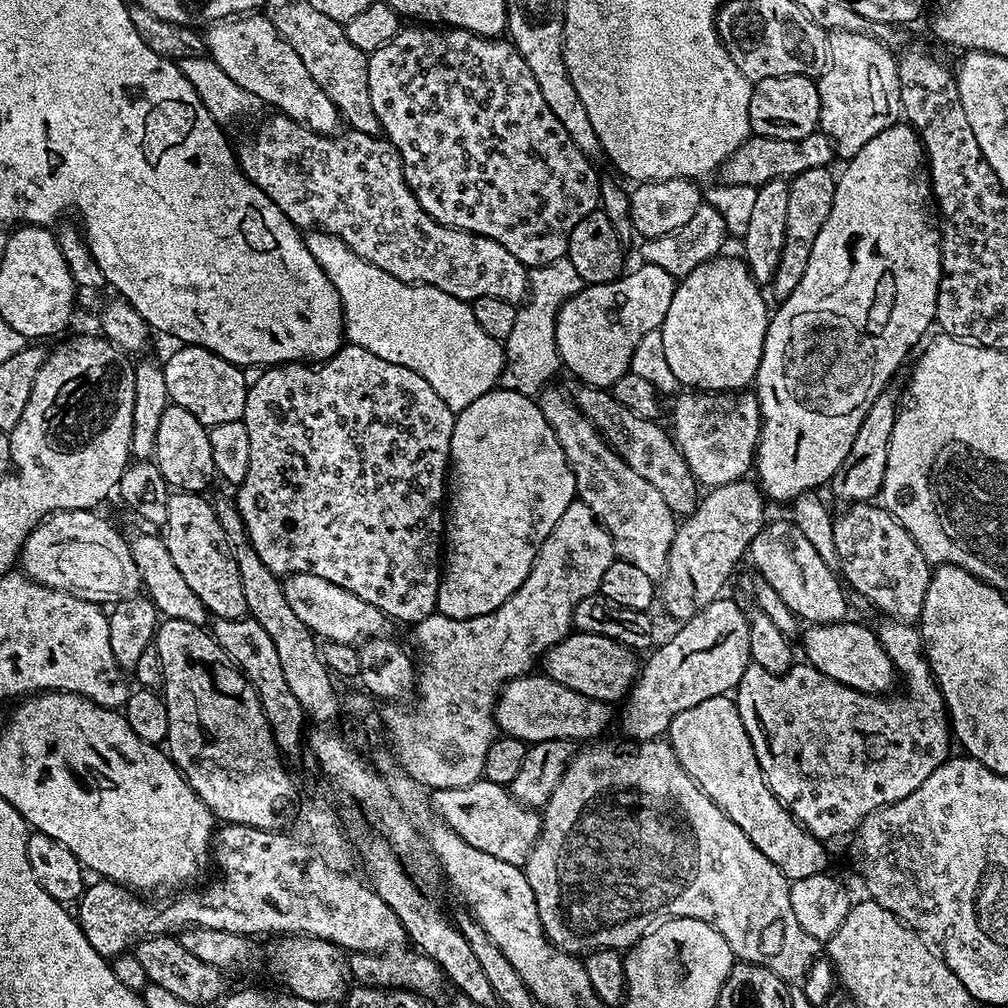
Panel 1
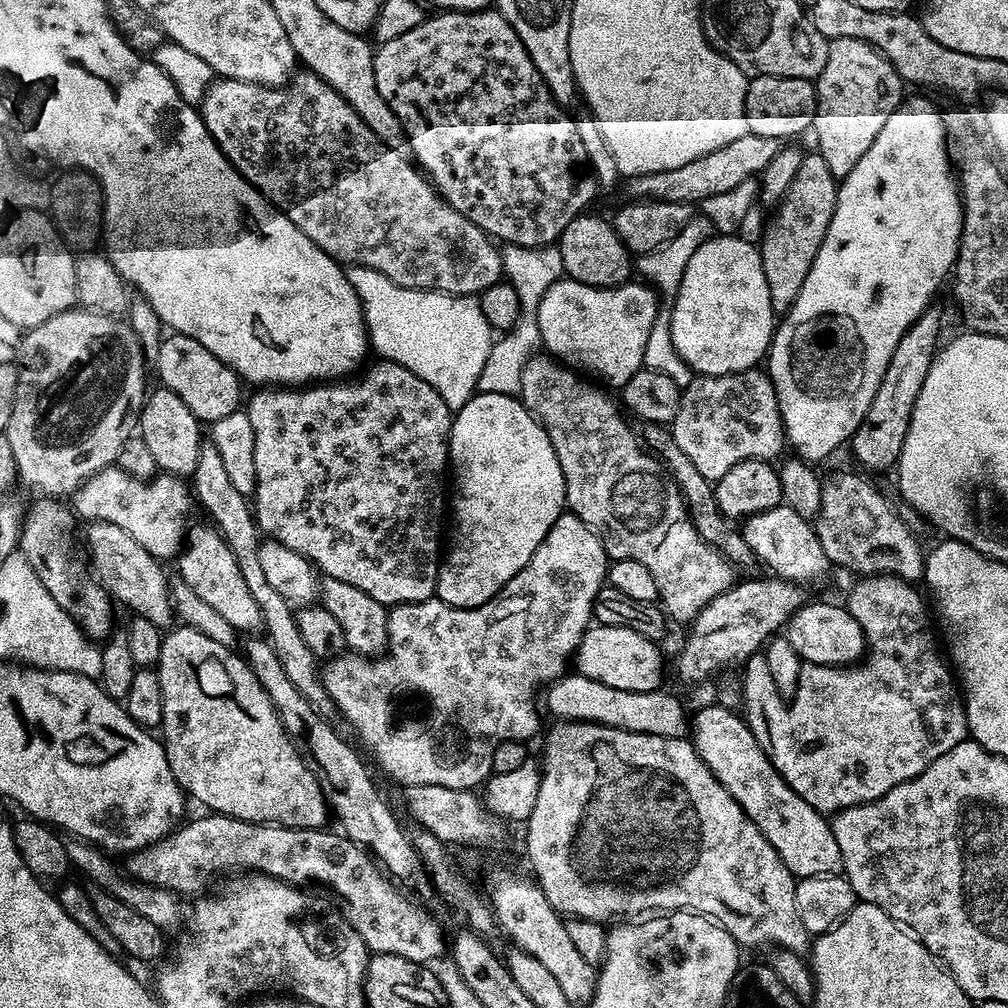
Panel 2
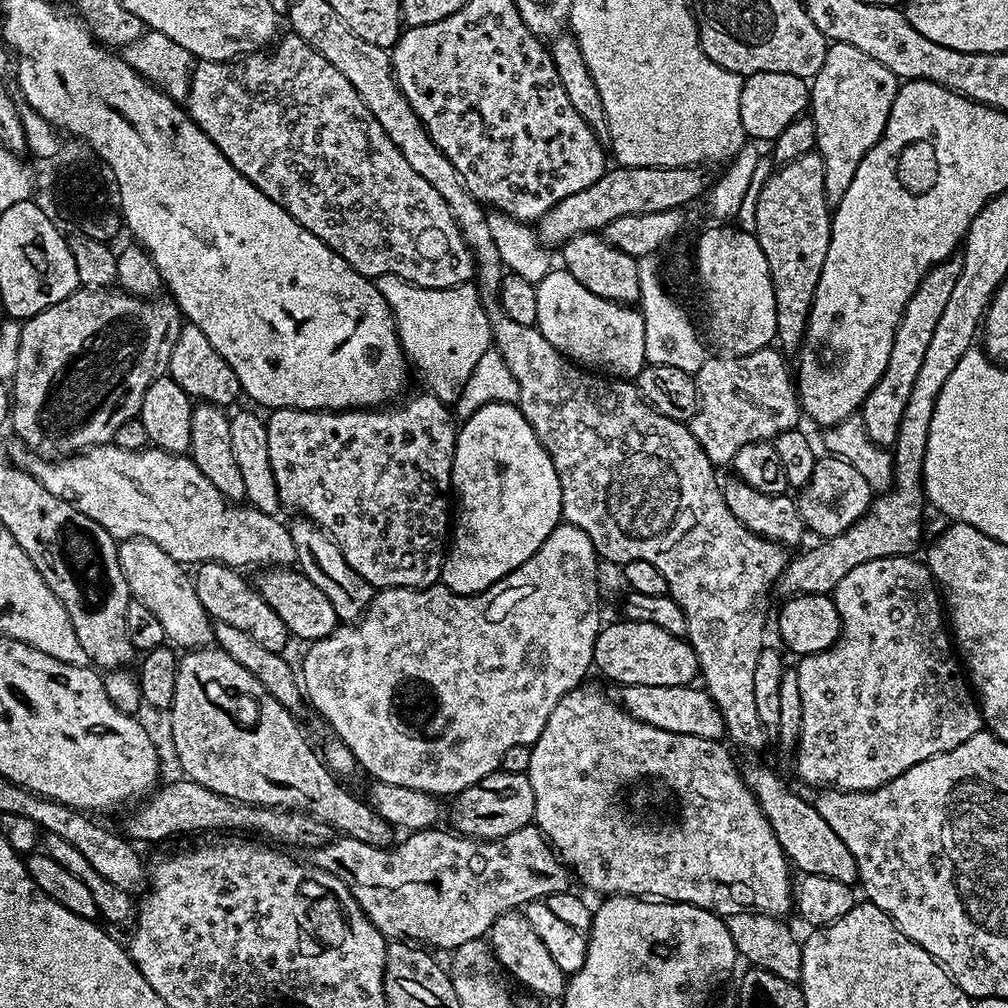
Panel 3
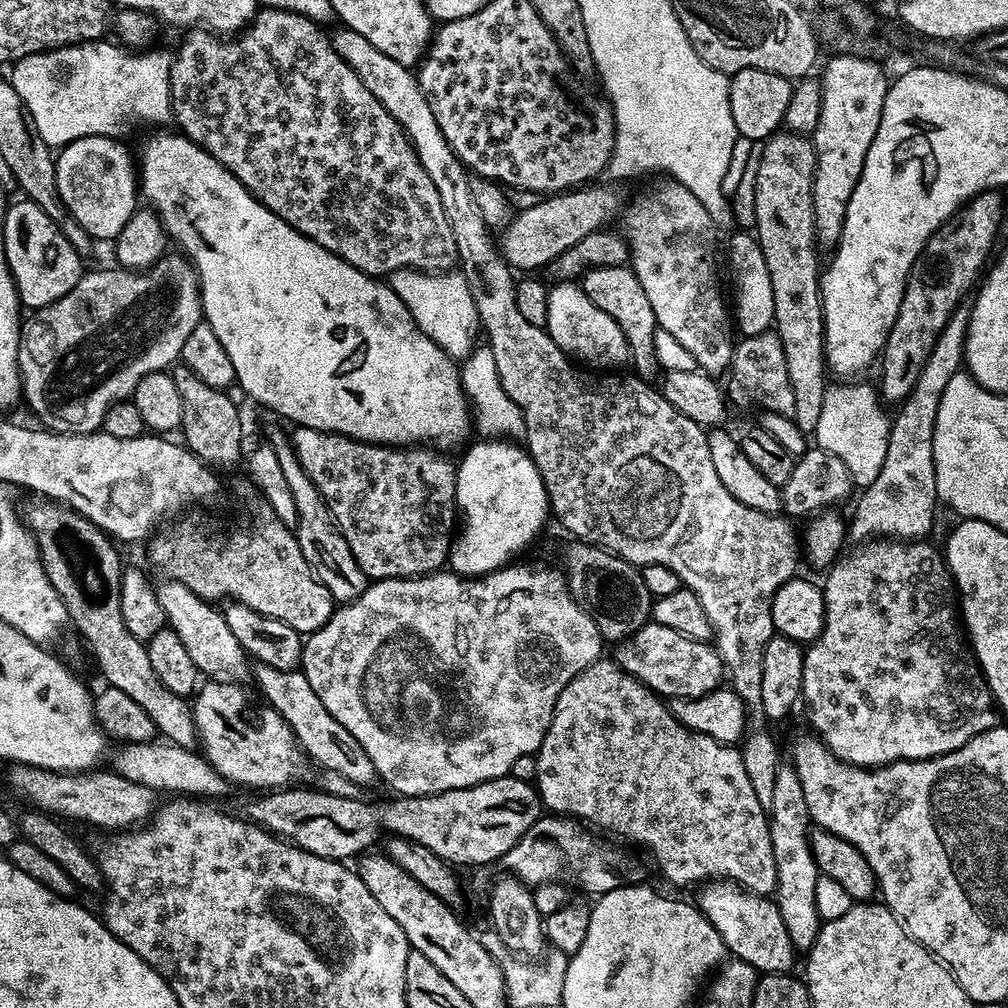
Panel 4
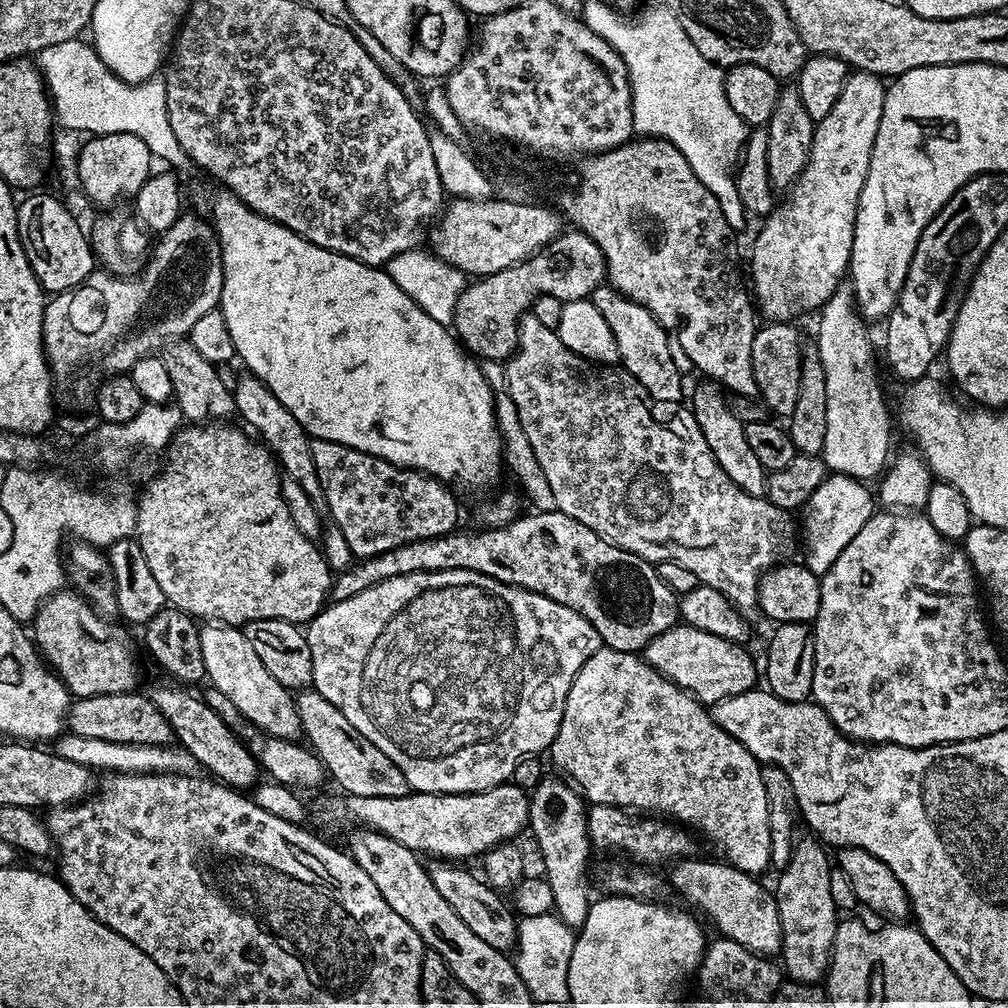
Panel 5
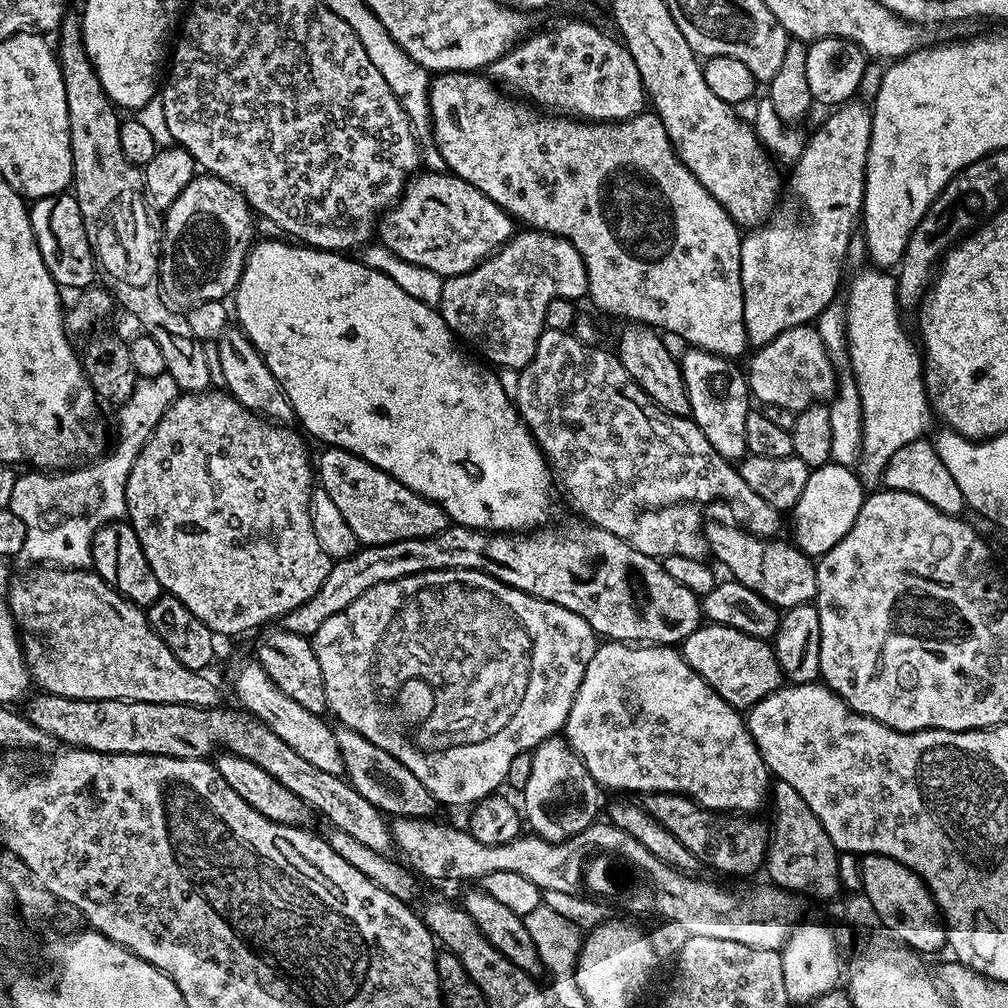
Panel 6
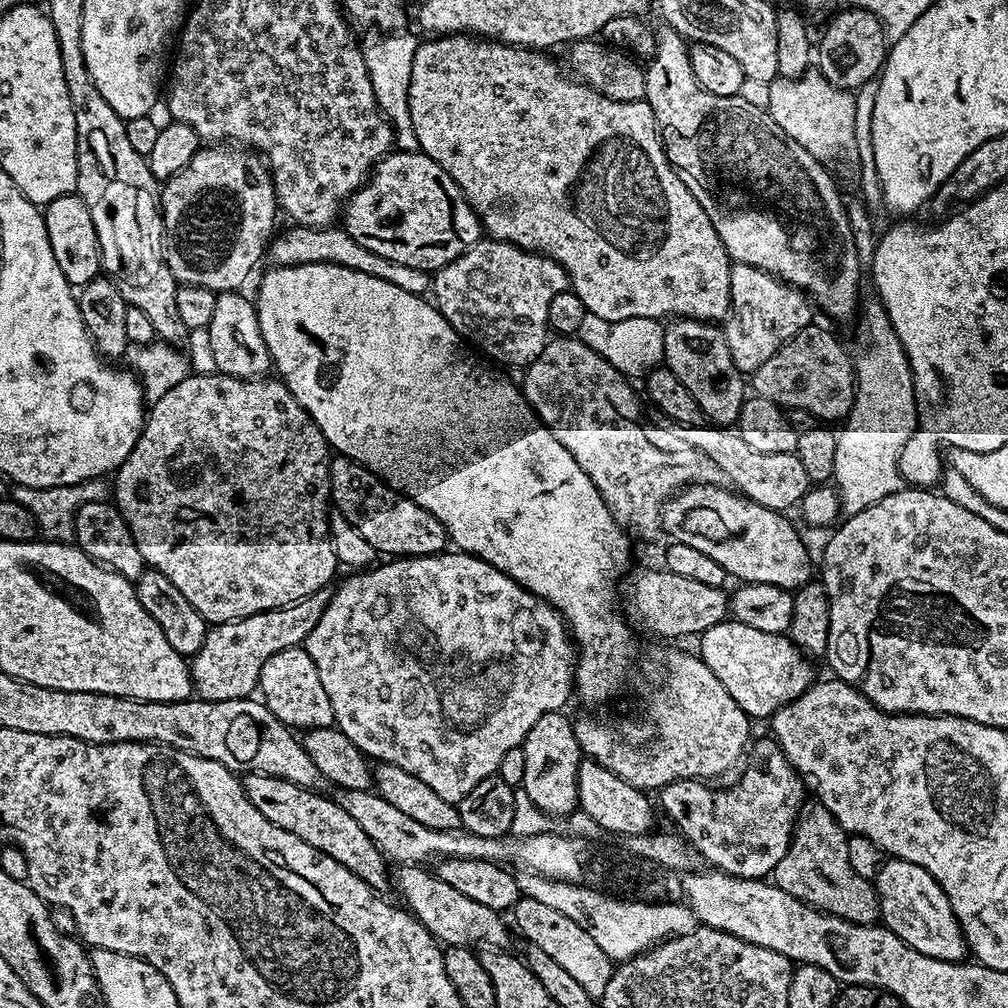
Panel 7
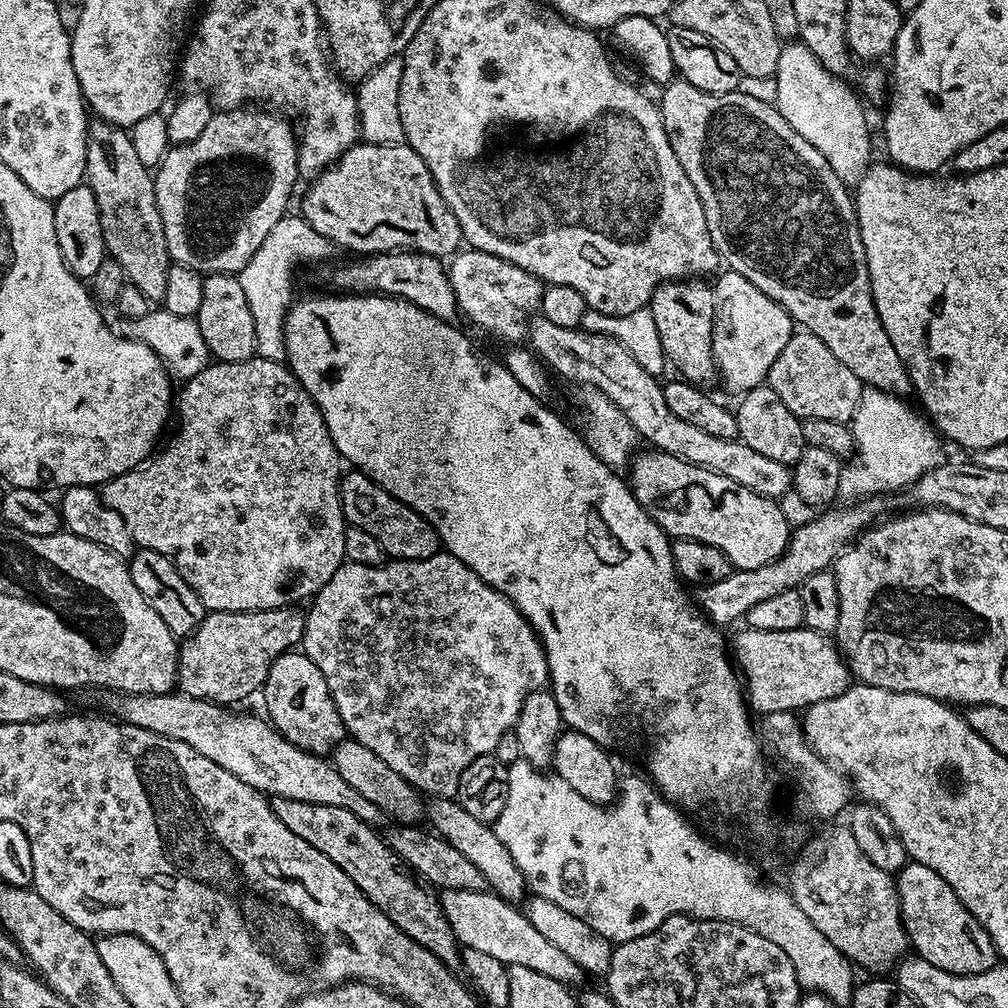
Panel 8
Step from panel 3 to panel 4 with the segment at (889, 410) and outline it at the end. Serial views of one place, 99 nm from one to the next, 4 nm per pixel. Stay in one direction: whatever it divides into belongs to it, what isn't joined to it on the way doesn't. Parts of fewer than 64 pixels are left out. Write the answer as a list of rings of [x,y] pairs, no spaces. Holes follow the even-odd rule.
[[[996,190],[979,192],[932,234],[924,243],[919,256],[913,259],[902,306],[898,310],[898,318],[894,318],[894,326],[884,344],[882,359],[878,364],[878,391],[885,401],[899,402],[912,393],[914,382],[918,382],[918,374],[922,374],[922,368],[926,366],[926,360],[930,358],[930,352],[934,350],[934,344],[938,342],[938,336],[942,334],[946,322],[961,307],[960,299],[968,291],[971,293],[974,285],[981,279],[993,255],[992,243],[996,240],[1000,215],[1004,212],[1004,200],[1000,196],[1003,195]]]

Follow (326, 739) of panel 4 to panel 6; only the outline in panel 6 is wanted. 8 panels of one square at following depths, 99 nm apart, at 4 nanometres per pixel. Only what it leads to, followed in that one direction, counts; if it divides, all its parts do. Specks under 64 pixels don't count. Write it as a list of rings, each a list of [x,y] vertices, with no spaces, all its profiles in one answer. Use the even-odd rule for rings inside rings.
[[[337,727],[335,733],[338,750],[344,763],[344,776],[354,786],[354,790],[358,790],[362,798],[366,798],[366,802],[370,802],[392,818],[397,816],[428,818],[433,815],[431,812],[438,808],[438,802],[432,797],[430,790],[426,790],[426,786],[422,786],[422,782],[418,782],[418,778],[414,778],[414,774],[410,774],[410,770],[406,770],[402,762],[398,762],[398,758],[386,754],[386,750],[382,750],[377,744],[349,728]]]

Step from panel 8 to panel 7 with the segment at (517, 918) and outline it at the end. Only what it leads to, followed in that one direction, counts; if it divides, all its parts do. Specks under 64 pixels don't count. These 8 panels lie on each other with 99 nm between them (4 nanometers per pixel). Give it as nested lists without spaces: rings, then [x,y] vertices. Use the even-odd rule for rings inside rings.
[[[402,864],[395,869],[394,888],[395,884],[400,891],[399,899],[437,941],[448,946],[484,944],[480,946],[487,946],[492,950],[504,950],[509,947],[508,928],[504,925],[505,917],[490,910],[490,906],[482,906],[482,902],[465,898],[460,891],[451,888],[450,882],[442,882],[442,878],[436,875],[435,871],[418,864]]]

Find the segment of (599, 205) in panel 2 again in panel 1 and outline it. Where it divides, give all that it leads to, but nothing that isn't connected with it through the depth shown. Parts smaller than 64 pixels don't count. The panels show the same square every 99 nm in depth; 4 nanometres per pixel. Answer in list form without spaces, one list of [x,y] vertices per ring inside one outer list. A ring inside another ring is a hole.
[[[819,130],[806,134],[806,138],[766,138],[749,135],[748,139],[720,163],[718,178],[720,184],[736,186],[739,190],[748,187],[760,188],[772,179],[788,180],[806,170],[829,167],[834,160],[832,139]]]

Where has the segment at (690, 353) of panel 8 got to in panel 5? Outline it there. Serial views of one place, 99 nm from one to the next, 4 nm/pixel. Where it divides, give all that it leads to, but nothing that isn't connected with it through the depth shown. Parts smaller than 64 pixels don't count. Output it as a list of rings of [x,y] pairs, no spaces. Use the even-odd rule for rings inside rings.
[[[715,382],[700,383],[704,384],[697,386],[696,393],[693,394],[692,401],[690,401],[690,407],[702,430],[702,438],[706,438],[706,446],[710,446],[710,454],[714,454],[716,464],[722,466],[722,470],[730,478],[730,482],[734,482],[742,490],[746,490],[746,494],[764,496],[768,486],[768,477],[762,462],[758,462],[754,450],[750,450],[749,444],[746,443],[745,424],[738,418],[734,418],[729,397],[722,391],[721,385]]]

